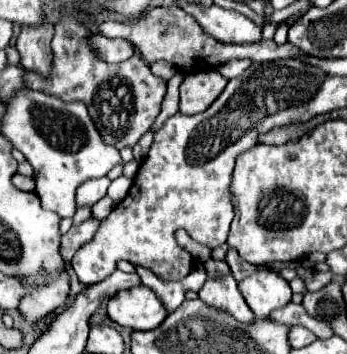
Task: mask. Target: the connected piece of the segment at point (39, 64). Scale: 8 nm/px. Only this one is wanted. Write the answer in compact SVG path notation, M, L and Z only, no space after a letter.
M44 19L40 27L22 27L16 39L16 47L22 55L22 65L26 71L38 71L48 75L52 67L50 39L54 35L54 25Z

